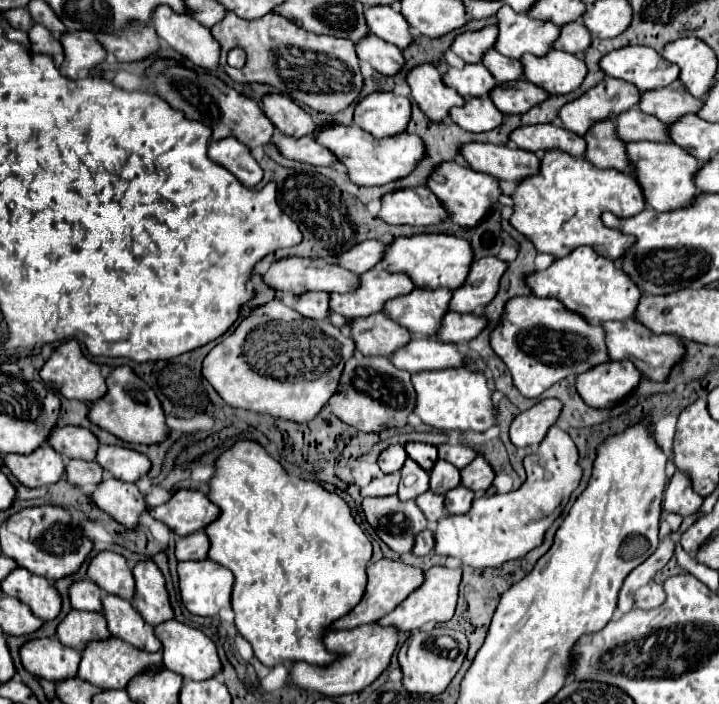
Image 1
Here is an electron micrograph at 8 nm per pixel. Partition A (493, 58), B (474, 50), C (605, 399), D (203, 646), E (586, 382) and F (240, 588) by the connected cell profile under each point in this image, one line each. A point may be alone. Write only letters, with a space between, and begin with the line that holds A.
A
B
C E
D
F

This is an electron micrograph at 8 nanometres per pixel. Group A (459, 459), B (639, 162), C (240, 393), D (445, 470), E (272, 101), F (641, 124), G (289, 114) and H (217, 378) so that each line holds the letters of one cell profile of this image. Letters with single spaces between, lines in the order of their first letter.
A
B
C H
D
E G
F

